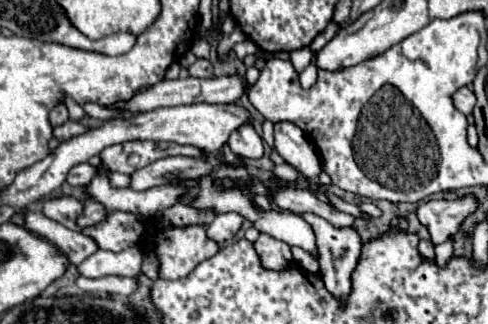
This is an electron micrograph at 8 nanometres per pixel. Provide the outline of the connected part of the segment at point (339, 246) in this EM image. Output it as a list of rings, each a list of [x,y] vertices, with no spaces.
[[[303,214],[303,218],[313,226],[315,236],[317,236],[317,260],[321,266],[321,274],[325,280],[327,290],[331,290],[331,294],[345,298],[347,290],[351,290],[351,270],[355,268],[355,262],[361,254],[361,236],[357,234],[355,228],[337,228],[333,224],[329,224],[327,220],[319,218],[317,214]]]

